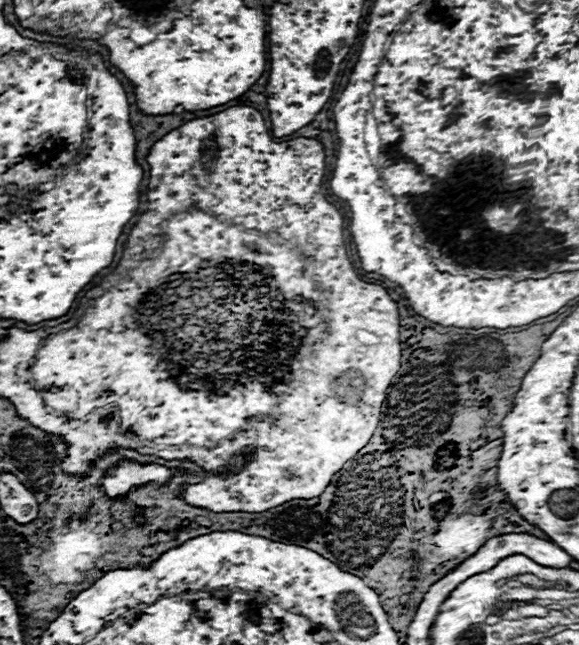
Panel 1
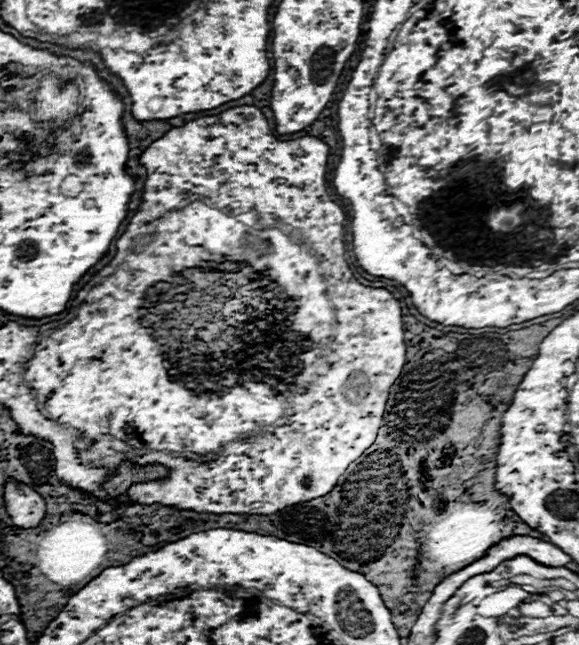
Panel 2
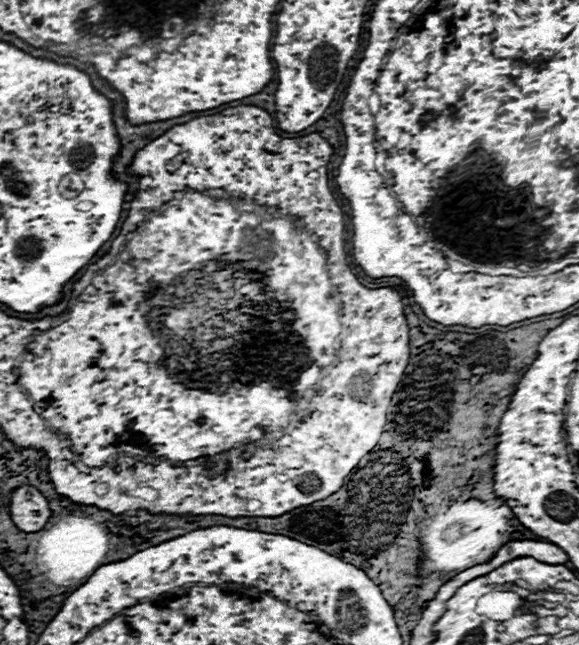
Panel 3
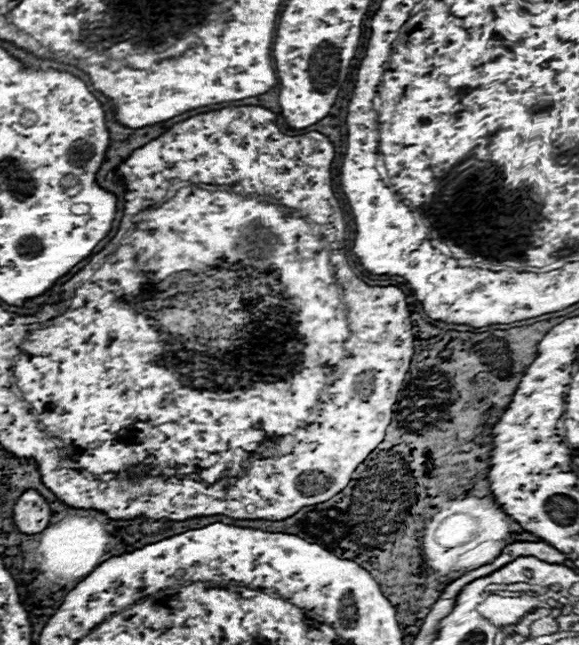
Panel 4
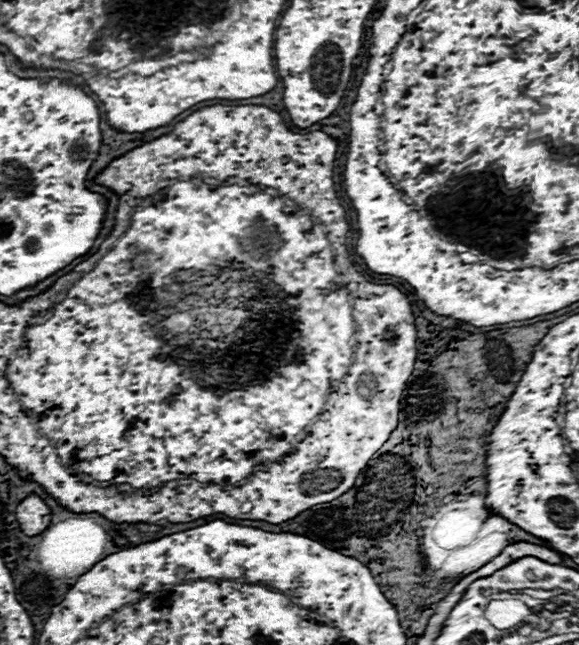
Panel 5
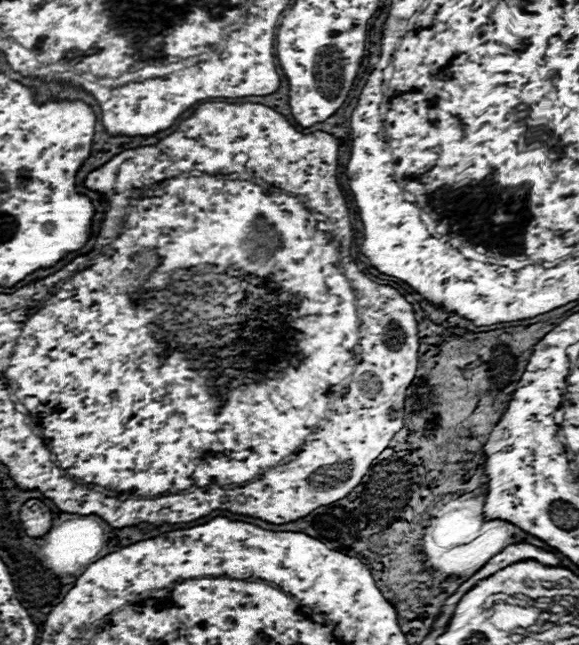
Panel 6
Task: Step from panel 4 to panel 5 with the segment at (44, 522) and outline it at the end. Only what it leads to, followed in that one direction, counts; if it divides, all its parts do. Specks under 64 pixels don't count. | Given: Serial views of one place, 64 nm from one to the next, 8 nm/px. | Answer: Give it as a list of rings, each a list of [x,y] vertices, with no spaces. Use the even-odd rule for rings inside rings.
[[[30,494],[24,498],[16,508],[16,518],[20,522],[20,530],[28,536],[38,536],[48,528],[50,522],[50,508],[44,504],[42,498],[36,494]]]

